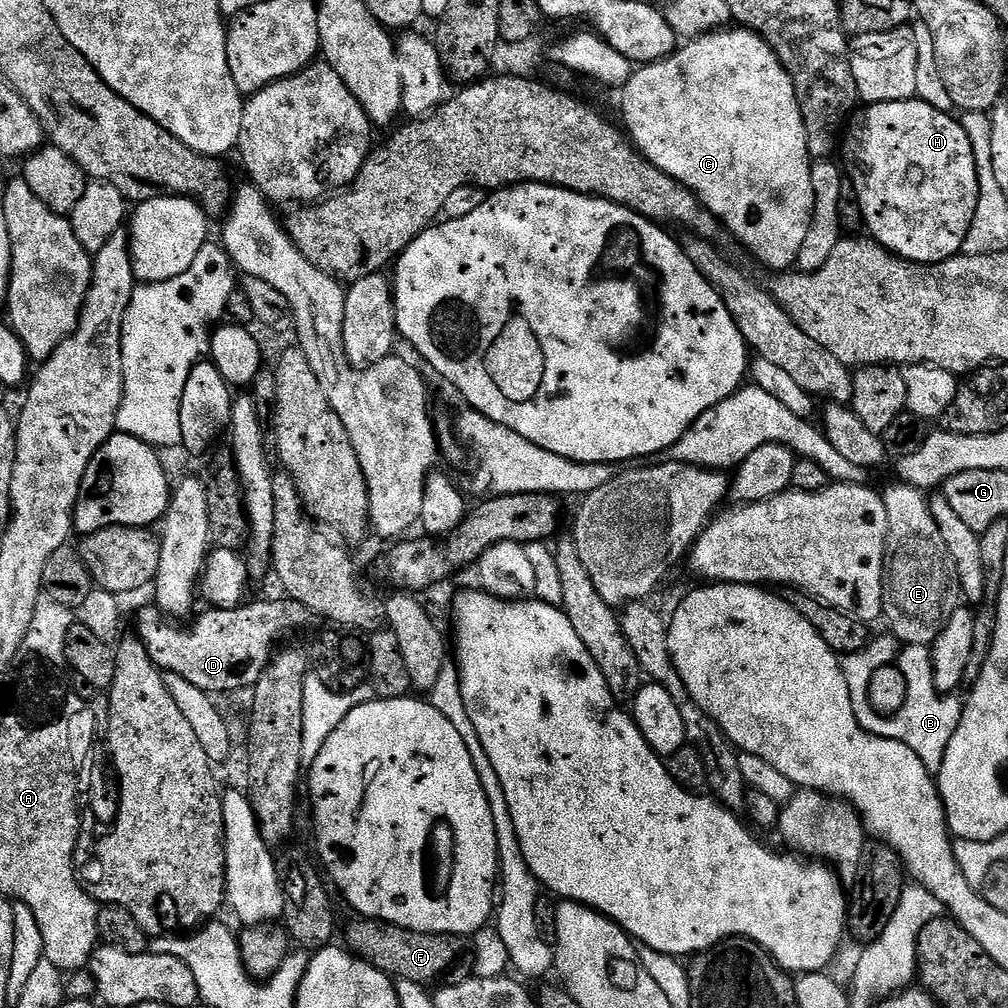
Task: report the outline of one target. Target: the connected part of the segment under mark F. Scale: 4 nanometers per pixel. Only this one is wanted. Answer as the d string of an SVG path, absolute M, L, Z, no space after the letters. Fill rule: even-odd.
M352 918L348 929L343 929L342 940L347 951L358 960L364 960L380 972L396 980L418 982L429 990L449 988L473 979L476 971L474 944L467 936L442 934L441 932L415 932L399 928L384 920ZM348 943L348 944L347 944Z

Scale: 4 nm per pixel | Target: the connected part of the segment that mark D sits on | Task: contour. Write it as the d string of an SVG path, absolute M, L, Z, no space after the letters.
M287 598L280 600L260 600L257 604L245 603L238 608L212 608L204 612L200 617L197 615L191 621L192 628L179 628L175 619L169 618L155 606L144 608L136 616L136 628L142 643L150 654L150 658L156 663L161 672L167 674L173 672L178 678L186 678L186 682L194 682L198 690L209 694L216 692L240 692L255 688L258 678L266 670L274 653L277 651L279 642L283 636L291 632L300 632L310 621L310 613L298 602Z

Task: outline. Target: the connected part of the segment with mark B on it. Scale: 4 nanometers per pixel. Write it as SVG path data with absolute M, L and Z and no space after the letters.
M891 634L873 637L866 648L861 651L845 653L840 659L842 672L850 691L851 705L858 724L874 736L890 738L910 746L918 758L933 774L939 773L942 762L946 758L946 748L950 746L950 738L954 738L954 730L958 730L958 722L962 711L962 700L959 695L945 694L934 686L934 670L932 669L932 649L926 644L909 644L903 649L898 666L902 674L906 674L906 706L897 716L879 716L870 705L869 688L874 673L895 661L898 639Z

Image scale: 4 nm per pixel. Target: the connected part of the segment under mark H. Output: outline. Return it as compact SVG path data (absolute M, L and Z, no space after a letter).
M915 98L870 104L863 110L857 111L847 121L846 131L842 136L842 153L844 152L842 164L846 169L847 179L856 192L856 203L859 204L864 215L864 228L867 235L877 240L882 247L893 252L895 256L900 256L903 260L913 260L915 264L937 264L943 260L949 260L951 256L961 255L966 242L966 234L974 222L974 210L978 206L978 170L974 162L974 146L970 146L970 138L966 138L966 130L960 124L959 119L952 112L934 110L934 106Z

